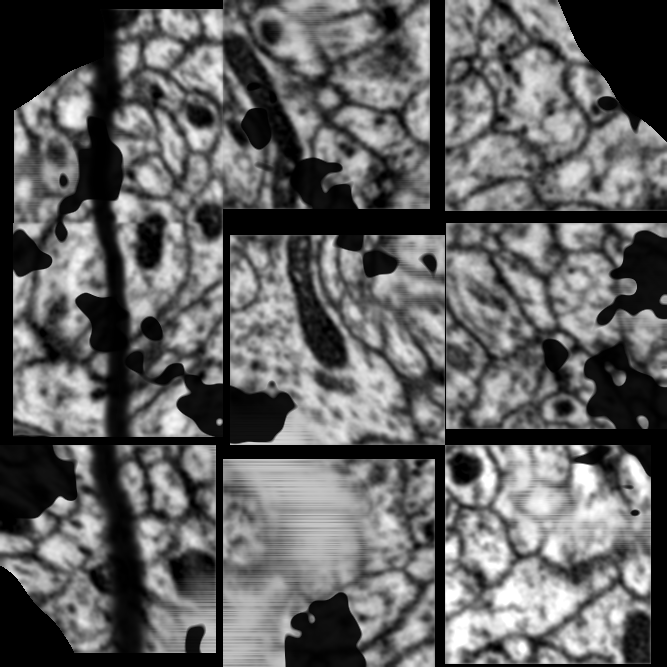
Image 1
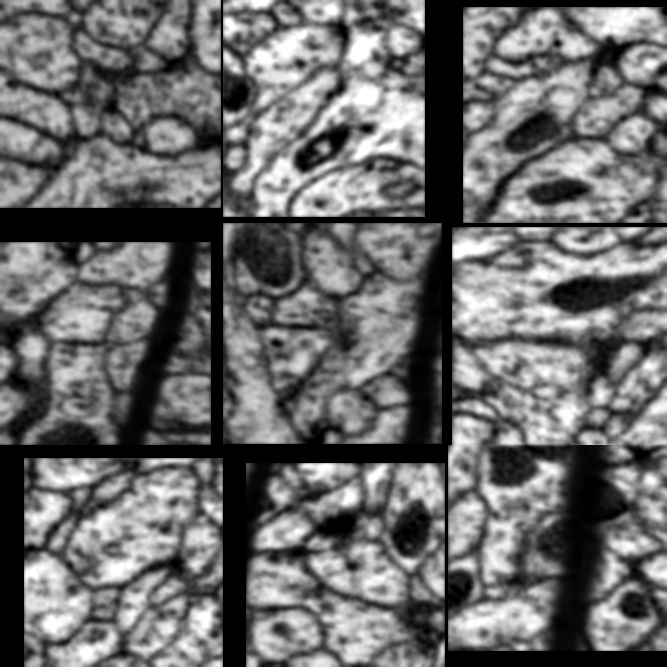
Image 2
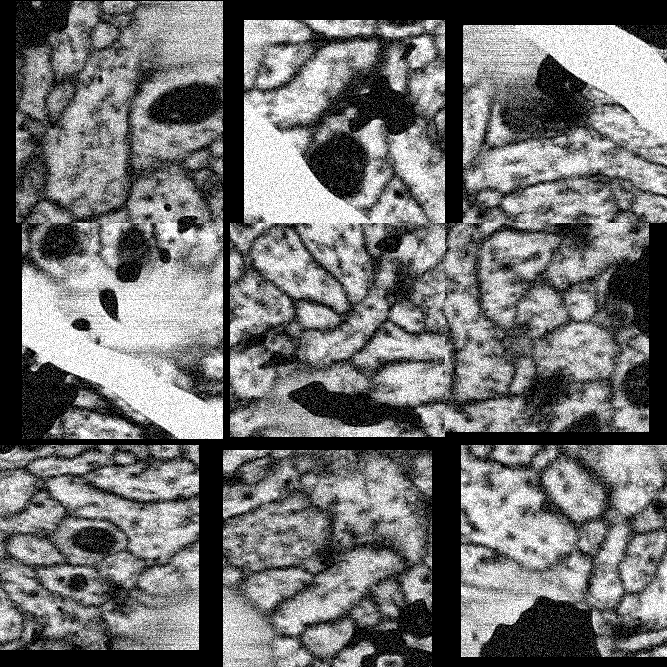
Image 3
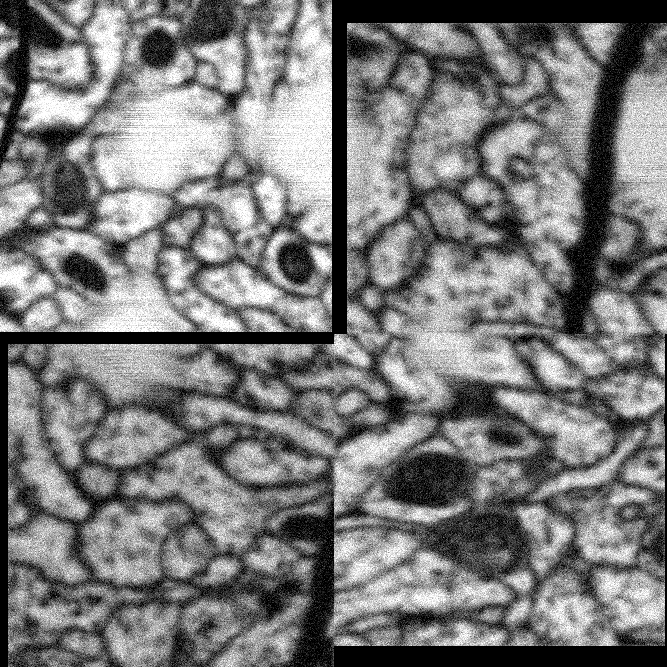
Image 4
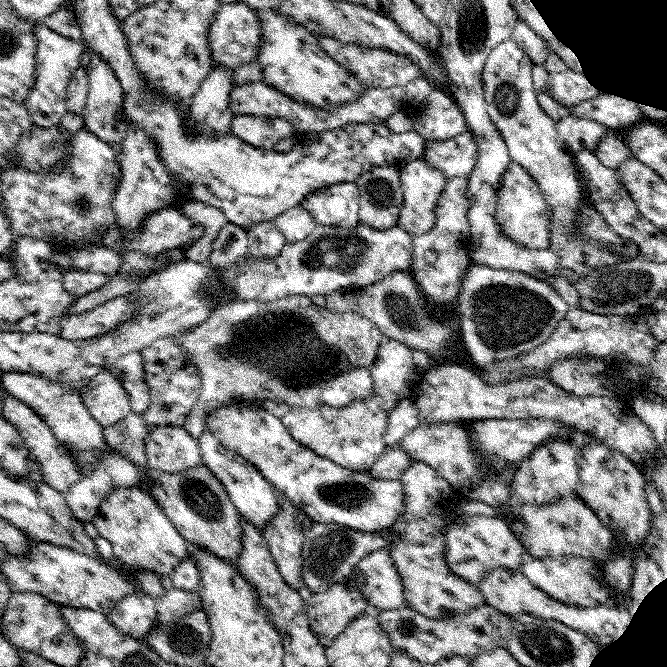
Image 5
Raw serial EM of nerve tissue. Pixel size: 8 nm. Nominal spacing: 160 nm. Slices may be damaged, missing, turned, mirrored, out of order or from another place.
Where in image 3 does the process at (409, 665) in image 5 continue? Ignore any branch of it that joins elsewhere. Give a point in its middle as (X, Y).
(509, 263)

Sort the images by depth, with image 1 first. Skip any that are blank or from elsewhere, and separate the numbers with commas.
1, 2, 3, 4, 5

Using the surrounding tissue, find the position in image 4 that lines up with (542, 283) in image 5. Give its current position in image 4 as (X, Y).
(438, 518)

